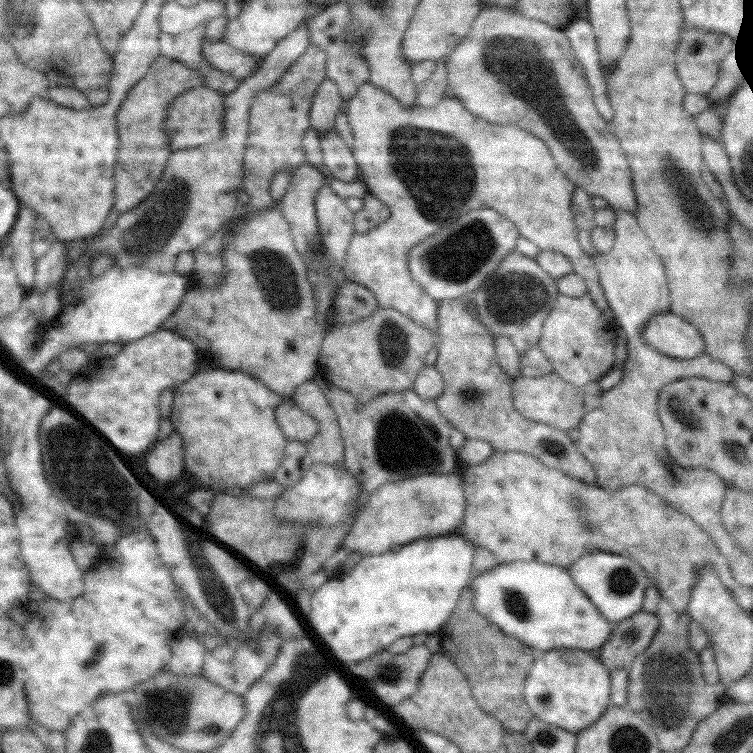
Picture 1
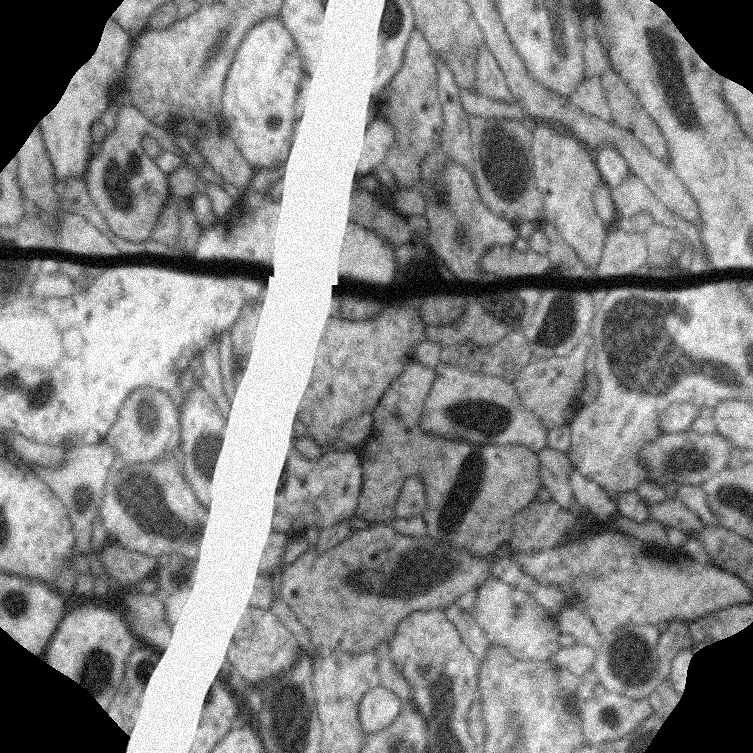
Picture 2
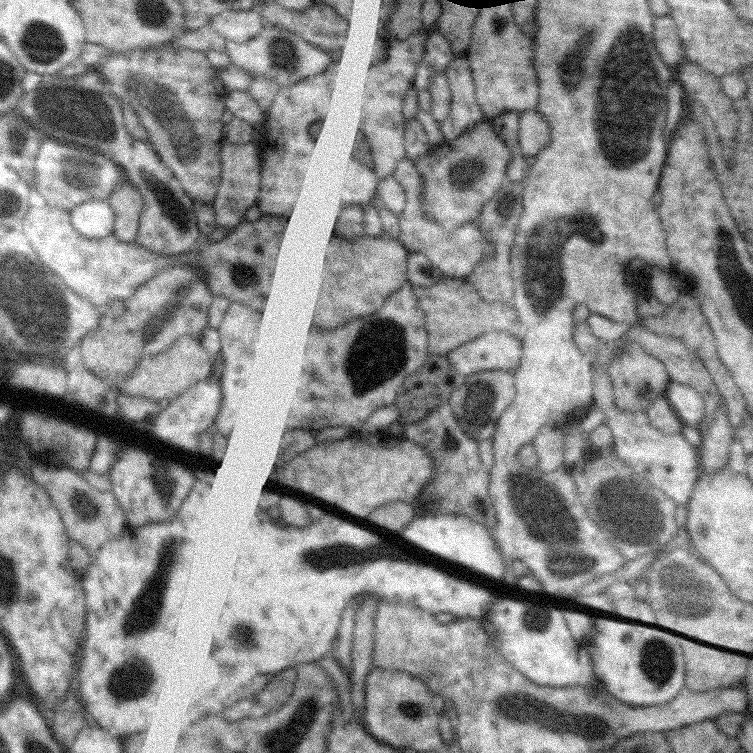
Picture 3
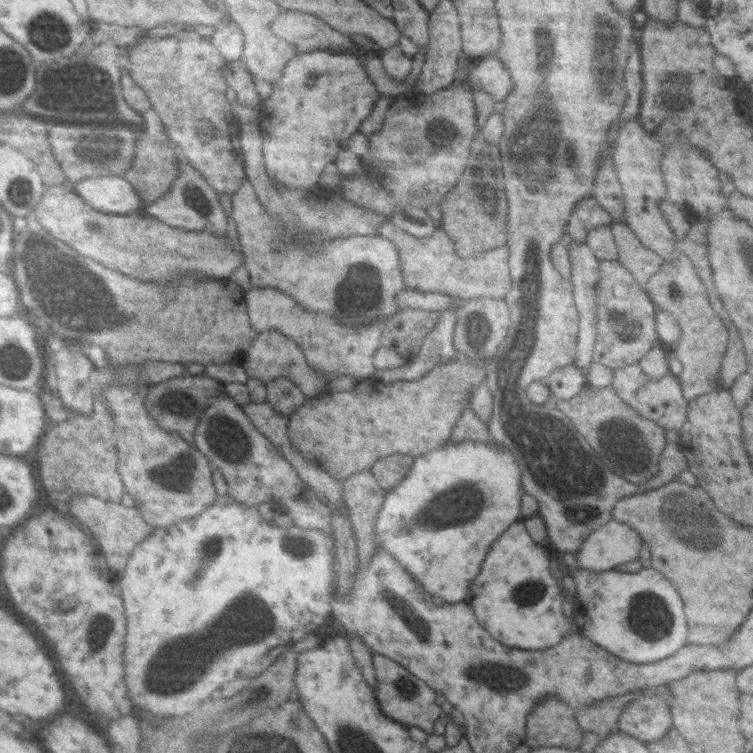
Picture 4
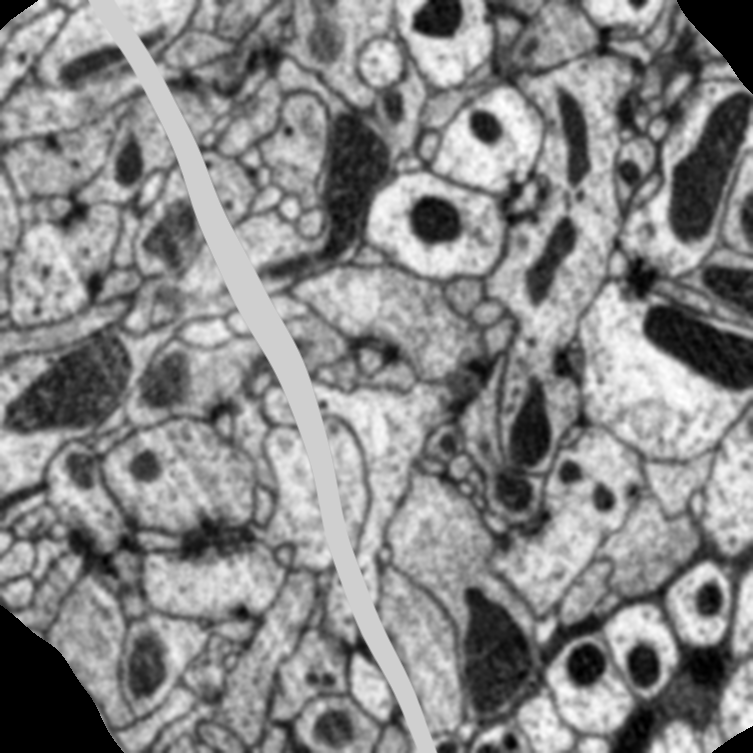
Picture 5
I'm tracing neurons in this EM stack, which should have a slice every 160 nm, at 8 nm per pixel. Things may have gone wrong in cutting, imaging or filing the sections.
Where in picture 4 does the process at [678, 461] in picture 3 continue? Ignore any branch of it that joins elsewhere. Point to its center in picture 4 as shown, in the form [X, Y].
[662, 401]

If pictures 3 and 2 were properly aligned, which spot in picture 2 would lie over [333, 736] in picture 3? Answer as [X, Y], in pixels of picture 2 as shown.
[75, 217]

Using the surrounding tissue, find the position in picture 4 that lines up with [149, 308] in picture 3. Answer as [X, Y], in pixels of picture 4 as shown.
[167, 275]

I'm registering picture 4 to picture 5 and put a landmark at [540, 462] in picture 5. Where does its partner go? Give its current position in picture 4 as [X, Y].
[218, 443]

